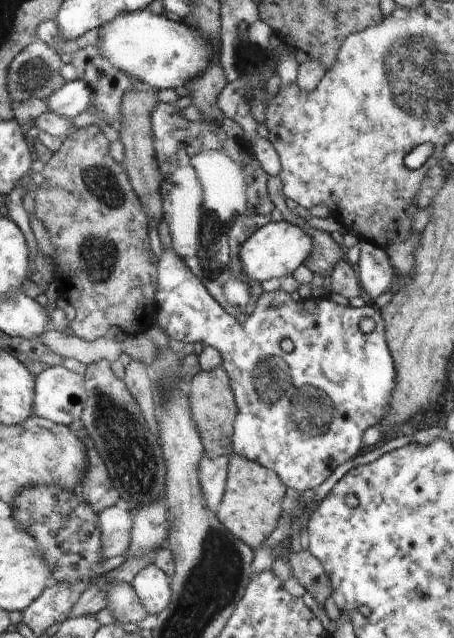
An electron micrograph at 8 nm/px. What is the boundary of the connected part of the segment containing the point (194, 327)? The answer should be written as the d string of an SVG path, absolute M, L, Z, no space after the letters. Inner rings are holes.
M164 249L157 269L156 323L177 341L185 344L199 341L213 346L221 354L222 366L231 378L239 410L232 440L235 454L272 469L287 488L302 493L316 491L339 465L362 451L364 431L380 426L390 412L397 383L397 370L386 342L384 321L373 302L356 308L339 305L330 297L294 301L283 290L264 291L253 313L238 318L219 304L173 249ZM363 317L375 321L373 332L361 332L359 321Z

